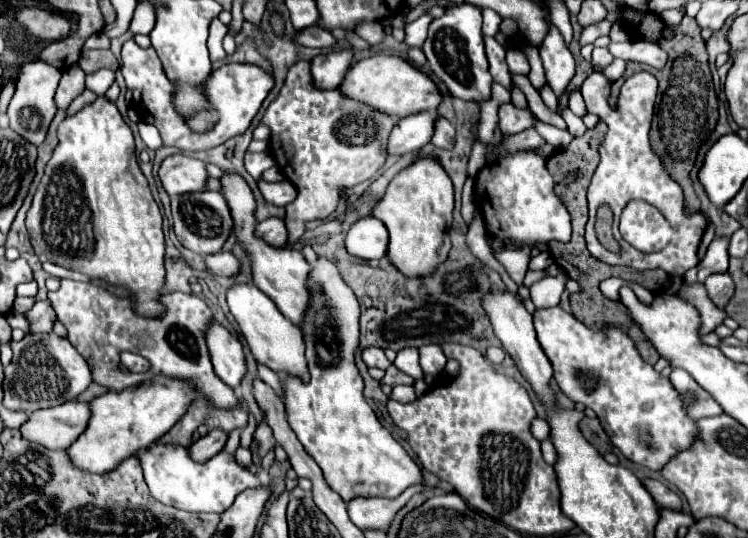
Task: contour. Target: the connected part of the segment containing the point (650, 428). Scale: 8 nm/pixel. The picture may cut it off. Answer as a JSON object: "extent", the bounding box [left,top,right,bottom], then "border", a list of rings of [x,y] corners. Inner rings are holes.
{"extent":[533,306,697,472],"border":[[[559,306],[537,310],[533,322],[537,340],[553,364],[553,378],[561,392],[573,402],[595,410],[603,430],[625,458],[657,472],[673,456],[693,446],[697,426],[687,414],[679,392],[669,378],[661,376],[639,356],[633,340],[619,328],[605,326],[591,330]]]}

